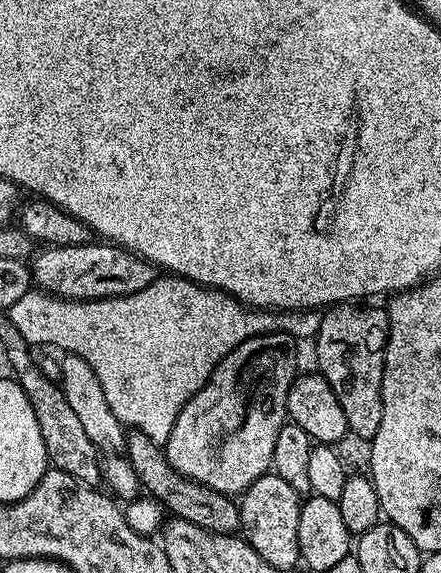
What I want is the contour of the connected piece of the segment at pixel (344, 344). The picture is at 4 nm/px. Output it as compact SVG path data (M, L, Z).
M346 302L331 307L323 315L320 330L313 341L314 352L318 355L317 371L328 382L328 386L332 386L332 394L340 398L347 429L353 435L371 441L376 430L380 430L380 414L384 414L382 379L386 339L390 337L390 319L386 316L385 307L354 307L358 306Z

